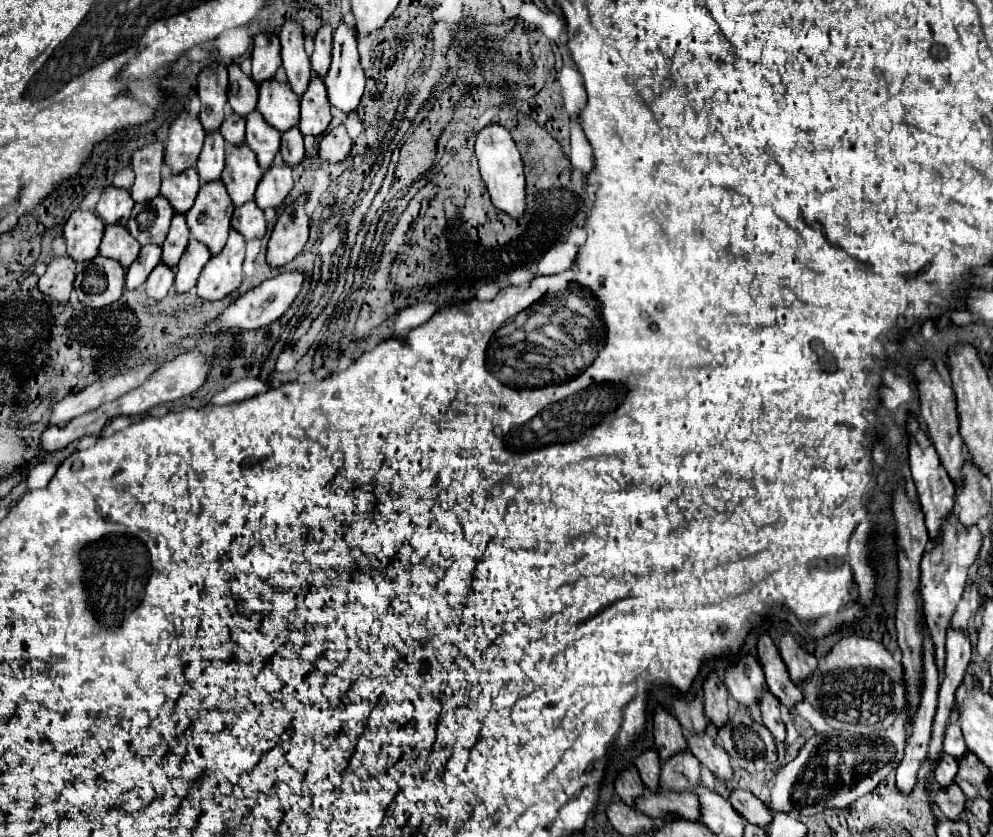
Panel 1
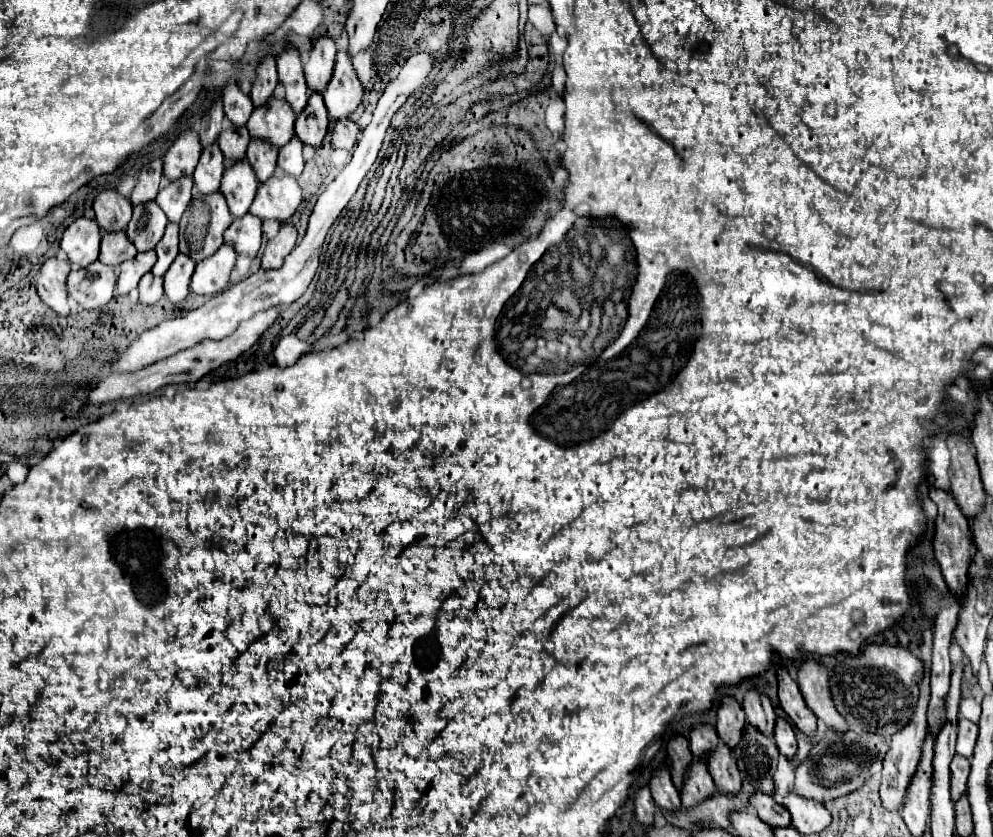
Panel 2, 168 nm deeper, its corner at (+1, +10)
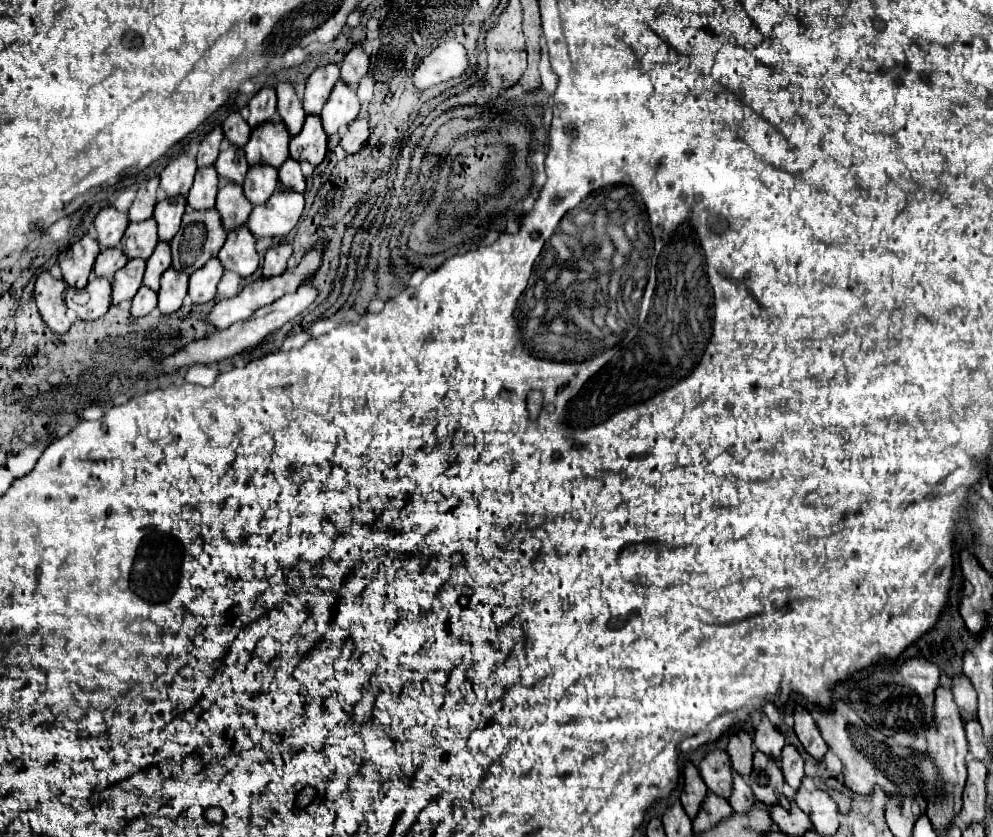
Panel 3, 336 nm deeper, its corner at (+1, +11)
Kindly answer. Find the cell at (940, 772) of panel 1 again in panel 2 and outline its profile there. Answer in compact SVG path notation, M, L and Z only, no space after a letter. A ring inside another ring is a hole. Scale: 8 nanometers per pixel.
M955 755L951 761L951 797L953 801L957 801L965 789L967 789L967 777L969 777L969 761L965 757Z

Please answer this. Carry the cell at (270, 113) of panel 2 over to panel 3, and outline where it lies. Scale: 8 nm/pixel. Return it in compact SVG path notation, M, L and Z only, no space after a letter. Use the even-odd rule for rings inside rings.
M281 122L261 124L251 132L251 140L245 146L245 158L249 166L267 164L281 168L289 158L289 138L287 128Z

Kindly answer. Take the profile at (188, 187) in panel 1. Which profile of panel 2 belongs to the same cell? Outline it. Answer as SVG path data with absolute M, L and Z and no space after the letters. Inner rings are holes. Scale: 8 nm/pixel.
M187 175L187 177L179 177L177 181L171 181L167 187L163 187L157 193L155 201L165 211L169 221L179 223L183 211L191 201L191 189L193 189L193 177Z

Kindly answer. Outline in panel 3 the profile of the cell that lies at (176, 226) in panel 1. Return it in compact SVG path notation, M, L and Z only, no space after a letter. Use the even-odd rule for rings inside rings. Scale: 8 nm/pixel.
M159 242L155 252L151 254L151 258L147 260L147 268L145 268L145 276L143 276L143 286L147 286L149 290L157 292L159 290L161 274L169 266L171 266L171 248L169 248L169 244Z

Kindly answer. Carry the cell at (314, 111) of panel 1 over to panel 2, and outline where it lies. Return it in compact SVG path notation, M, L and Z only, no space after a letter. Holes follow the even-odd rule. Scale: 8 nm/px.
M311 93L309 101L307 101L307 107L297 115L297 121L295 121L295 135L307 143L307 145L321 145L325 133L327 133L327 125L329 125L329 119L327 119L327 107L323 103L323 97L321 93Z

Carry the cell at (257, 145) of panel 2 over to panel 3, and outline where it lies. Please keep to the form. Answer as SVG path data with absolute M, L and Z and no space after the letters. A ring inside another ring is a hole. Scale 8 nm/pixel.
M267 166L249 168L245 184L243 184L243 192L253 206L265 204L271 198L271 194L275 192L275 188L277 188L277 170L275 168L267 168Z

